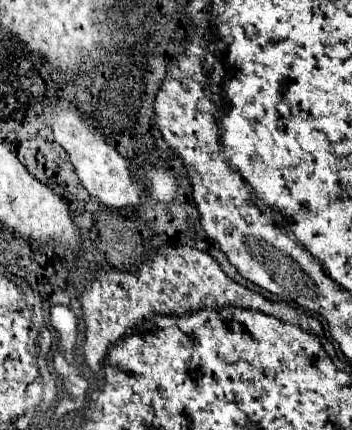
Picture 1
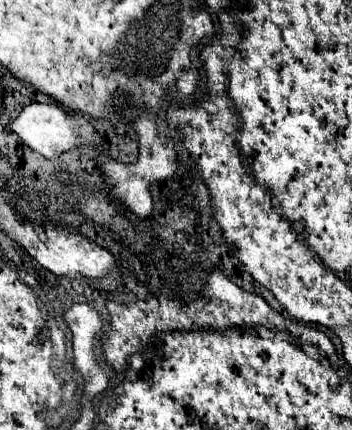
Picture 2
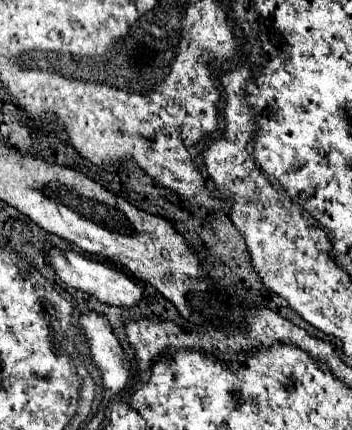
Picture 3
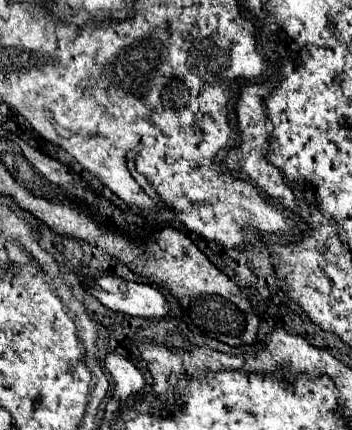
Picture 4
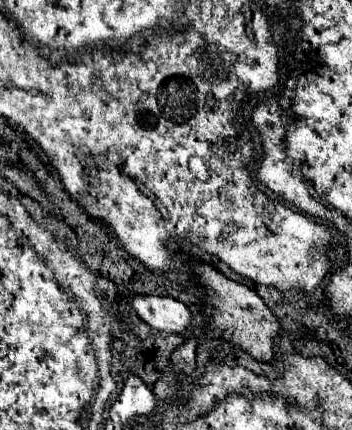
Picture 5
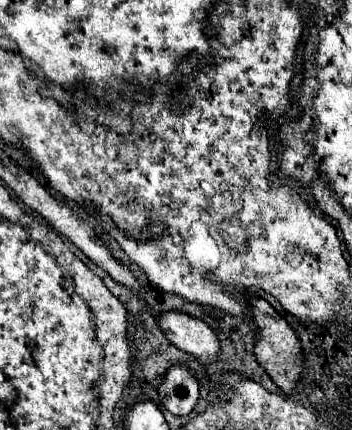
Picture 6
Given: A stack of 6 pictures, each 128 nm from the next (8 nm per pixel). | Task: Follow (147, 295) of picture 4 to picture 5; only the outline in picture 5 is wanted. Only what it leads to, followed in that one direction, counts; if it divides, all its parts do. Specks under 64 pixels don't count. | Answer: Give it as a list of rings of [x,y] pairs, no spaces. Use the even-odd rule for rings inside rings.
[[[134,296],[130,304],[138,316],[158,332],[184,334],[192,326],[192,312],[174,298]]]

